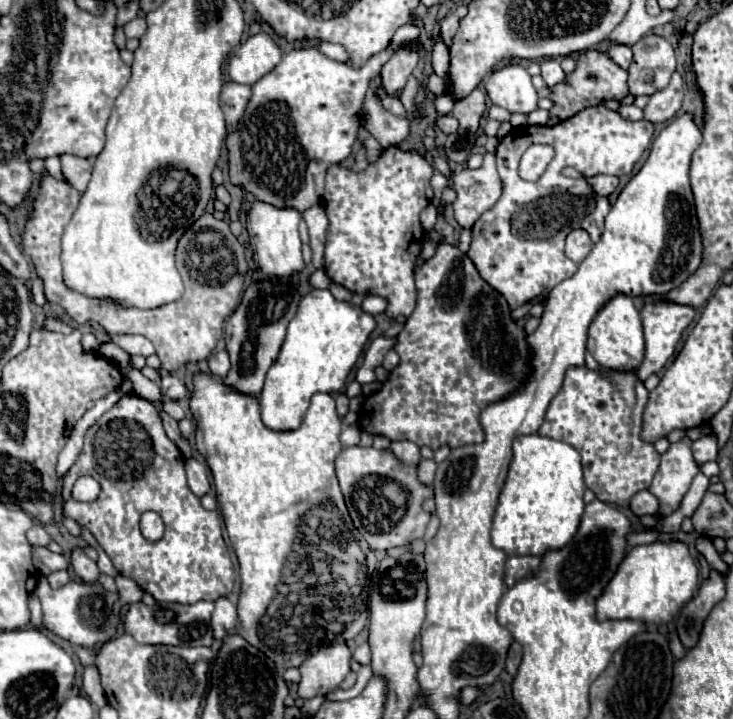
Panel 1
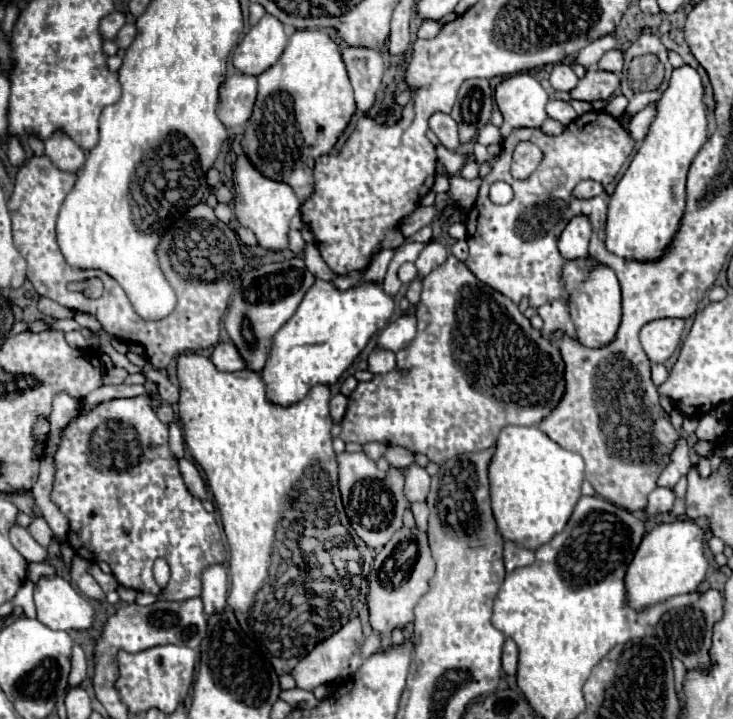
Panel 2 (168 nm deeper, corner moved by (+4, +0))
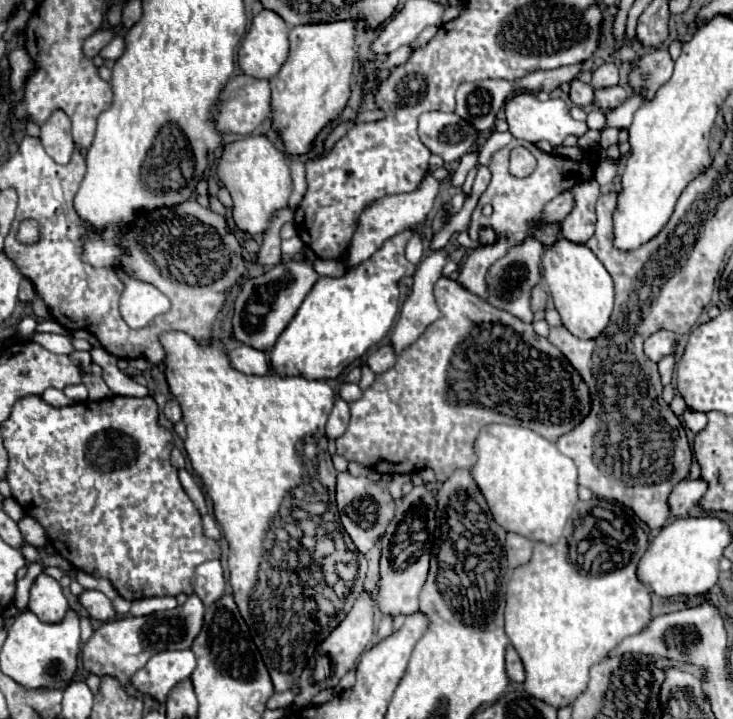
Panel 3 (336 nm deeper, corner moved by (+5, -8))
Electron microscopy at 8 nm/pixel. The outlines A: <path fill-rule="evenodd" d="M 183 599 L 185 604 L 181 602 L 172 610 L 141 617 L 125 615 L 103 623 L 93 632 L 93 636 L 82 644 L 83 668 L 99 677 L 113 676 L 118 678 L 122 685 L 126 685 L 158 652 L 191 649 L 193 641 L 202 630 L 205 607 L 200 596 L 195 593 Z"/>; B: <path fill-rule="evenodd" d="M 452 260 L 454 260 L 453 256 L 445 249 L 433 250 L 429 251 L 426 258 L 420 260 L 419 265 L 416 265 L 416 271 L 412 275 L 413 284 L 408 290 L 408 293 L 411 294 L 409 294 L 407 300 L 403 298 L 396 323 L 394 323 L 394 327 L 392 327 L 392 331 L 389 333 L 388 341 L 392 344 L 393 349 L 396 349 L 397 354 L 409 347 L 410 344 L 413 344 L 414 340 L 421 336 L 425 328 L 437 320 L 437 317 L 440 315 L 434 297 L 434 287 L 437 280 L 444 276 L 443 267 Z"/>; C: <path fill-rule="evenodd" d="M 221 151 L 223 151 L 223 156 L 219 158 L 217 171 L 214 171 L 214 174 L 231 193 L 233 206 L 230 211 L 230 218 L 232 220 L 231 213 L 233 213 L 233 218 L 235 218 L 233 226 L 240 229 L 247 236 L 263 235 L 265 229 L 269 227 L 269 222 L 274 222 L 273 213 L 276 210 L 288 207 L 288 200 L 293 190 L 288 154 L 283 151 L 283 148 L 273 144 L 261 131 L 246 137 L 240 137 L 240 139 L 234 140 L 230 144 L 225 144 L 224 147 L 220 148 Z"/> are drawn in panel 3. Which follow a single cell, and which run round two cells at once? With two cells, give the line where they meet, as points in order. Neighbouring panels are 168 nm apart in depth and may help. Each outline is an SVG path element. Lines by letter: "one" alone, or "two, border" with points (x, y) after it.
A: one
B: one
C: one

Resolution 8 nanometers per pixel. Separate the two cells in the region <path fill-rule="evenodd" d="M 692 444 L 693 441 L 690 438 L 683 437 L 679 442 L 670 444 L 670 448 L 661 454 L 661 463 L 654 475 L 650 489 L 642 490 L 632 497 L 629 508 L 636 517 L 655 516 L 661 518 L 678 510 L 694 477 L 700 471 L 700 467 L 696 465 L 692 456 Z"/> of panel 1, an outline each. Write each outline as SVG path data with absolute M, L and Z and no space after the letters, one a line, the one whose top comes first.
M683 437L679 442L670 444L670 448L661 454L660 466L649 489L660 502L659 518L678 510L694 477L700 471L692 456L692 444L690 438Z
M649 489L642 490L638 492L629 505L631 512L635 514L636 517L640 516L655 516L658 517L660 502L658 497L654 496Z

